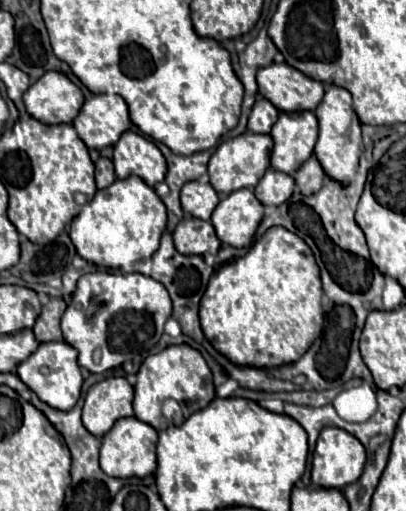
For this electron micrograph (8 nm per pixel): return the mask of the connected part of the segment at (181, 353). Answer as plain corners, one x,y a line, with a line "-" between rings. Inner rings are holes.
177,344
177,346
167,346
165,350
147,356
137,372
137,382
135,382
135,398
133,398
133,410
135,418
151,424
155,430
161,430
167,426
167,420
161,412
161,406
165,400
177,400
179,406
183,408
185,418
201,408
205,408
213,398
215,398
215,386
213,386
213,376
211,370
201,356
199,350
187,346
187,344

